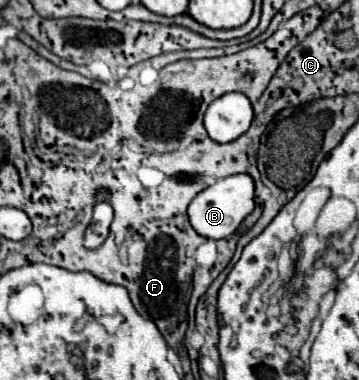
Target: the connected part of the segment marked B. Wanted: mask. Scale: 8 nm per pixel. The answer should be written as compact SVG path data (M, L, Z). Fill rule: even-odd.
M231 175L225 179L219 179L217 183L213 183L211 187L203 189L191 203L187 209L191 227L213 241L225 239L229 235L235 233L235 229L241 225L241 221L253 211L255 201L253 201L253 179L249 175Z

